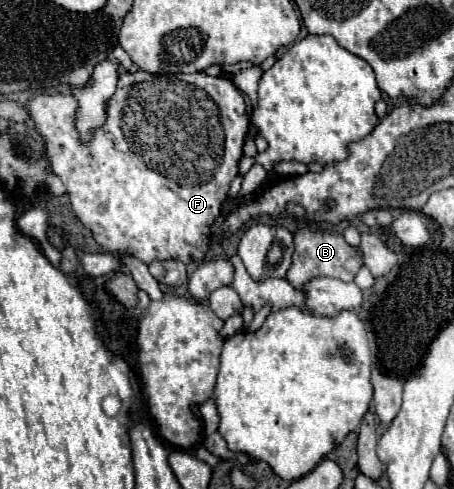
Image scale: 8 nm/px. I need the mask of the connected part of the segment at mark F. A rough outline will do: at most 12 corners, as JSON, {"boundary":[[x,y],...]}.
{"boundary":[[119,74],[91,144],[27,110],[107,252],[201,262],[249,114],[225,76]]}

